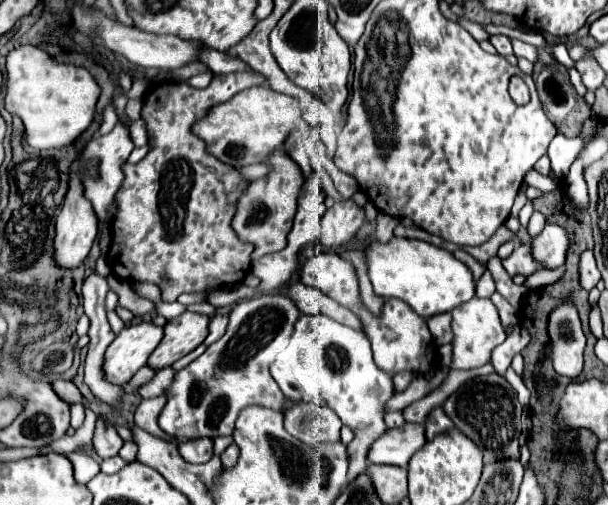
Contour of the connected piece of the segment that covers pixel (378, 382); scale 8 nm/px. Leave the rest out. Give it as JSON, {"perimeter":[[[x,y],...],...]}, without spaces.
{"perimeter":[[[302,315],[294,331],[294,337],[300,335],[306,337],[306,343],[302,345],[302,355],[310,375],[316,375],[316,389],[326,399],[326,405],[342,419],[342,423],[352,427],[354,431],[354,441],[350,441],[348,445],[348,453],[350,453],[348,481],[350,481],[358,473],[366,471],[368,449],[380,435],[388,431],[382,409],[386,401],[394,395],[392,379],[376,367],[372,359],[370,341],[362,331],[340,325],[330,317]]]}

